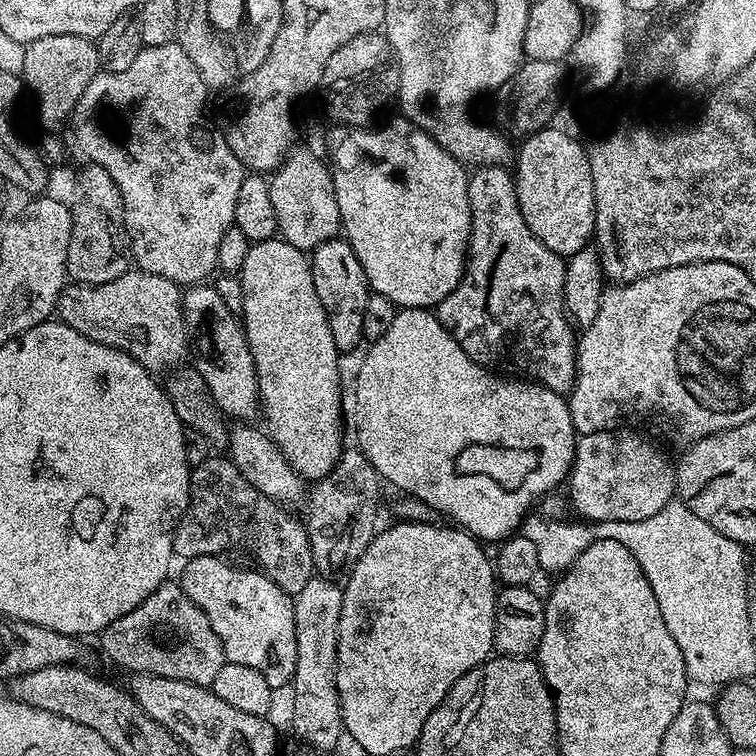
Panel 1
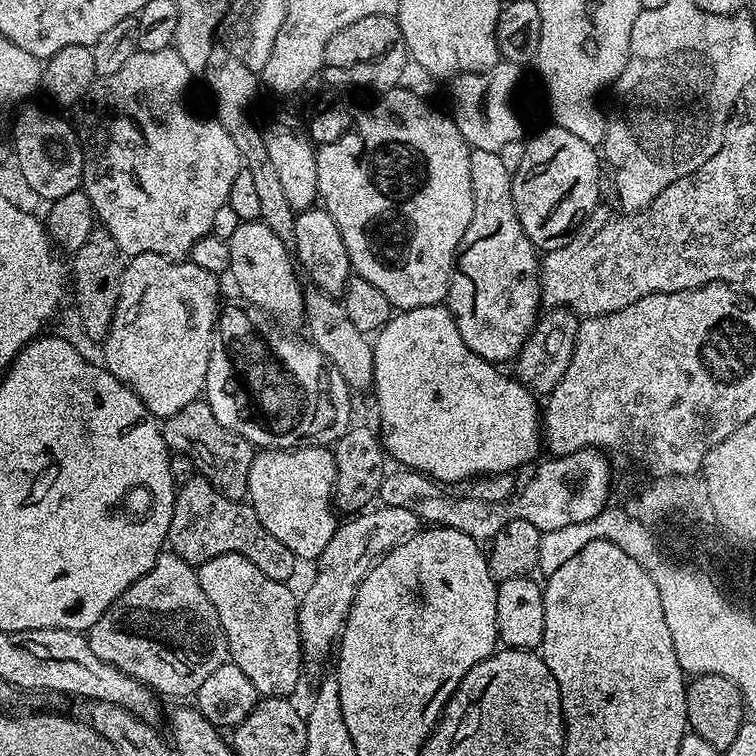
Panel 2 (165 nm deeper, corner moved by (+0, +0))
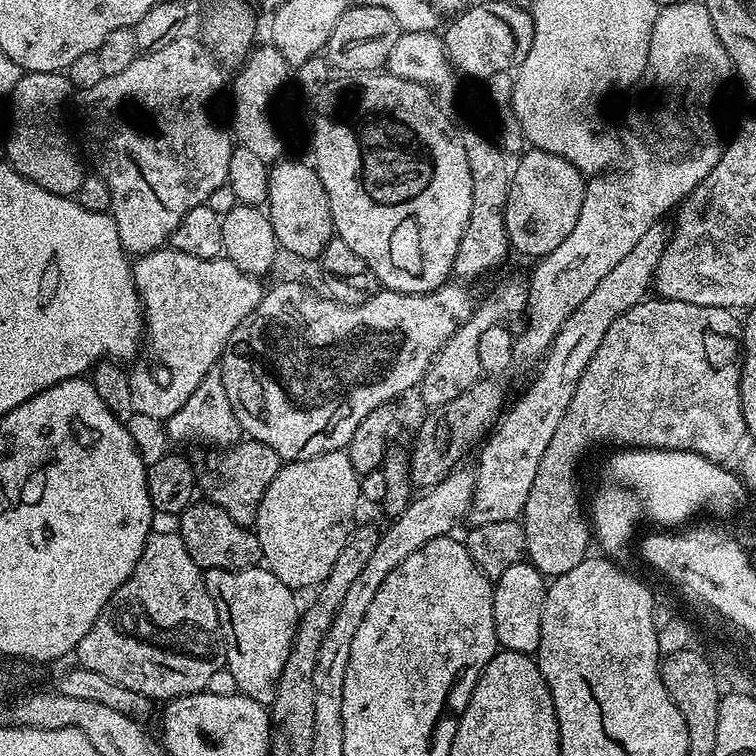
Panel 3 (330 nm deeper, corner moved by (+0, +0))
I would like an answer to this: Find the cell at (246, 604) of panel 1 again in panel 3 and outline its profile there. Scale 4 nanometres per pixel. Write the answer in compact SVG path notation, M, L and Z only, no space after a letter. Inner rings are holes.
M264 566L209 568L204 572L204 581L218 610L224 635L224 662L230 674L234 674L237 693L254 698L259 704L272 705L302 615L301 609L296 609L297 593Z

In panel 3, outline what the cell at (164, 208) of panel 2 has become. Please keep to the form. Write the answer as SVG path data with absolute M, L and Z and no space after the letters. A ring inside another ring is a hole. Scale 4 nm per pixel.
M182 34L178 38L174 38L174 42L169 42L167 46L162 46L162 50L154 50L153 52L145 52L139 56L137 56L134 62L130 62L130 66L126 66L126 70L122 70L122 74L110 74L109 76L104 76L100 82L96 86L91 86L89 89L86 89L82 92L82 98L84 98L84 136L88 139L88 156L87 159L90 161L92 159L92 164L94 167L95 175L99 176L100 179L106 182L106 186L110 190L110 202L112 203L110 209L110 215L114 218L114 222L118 226L118 234L120 235L120 241L122 242L122 246L124 247L124 251L129 254L143 254L146 252L153 252L156 248L163 248L165 245L169 243L170 237L172 233L175 231L176 227L182 222L184 218L195 207L202 207L206 204L207 199L210 198L210 194L213 193L219 187L227 185L228 183L228 175L230 174L230 154L232 153L232 149L234 147L234 140L231 135L227 131L224 132L219 128L218 125L215 124L214 121L208 117L208 103L212 100L212 95L215 94L216 91L219 90L220 87L225 87L226 84L226 76L224 80L225 73L222 71L221 65L217 62L217 59L212 56L207 48L201 43L199 39L195 35L188 36L189 34Z

